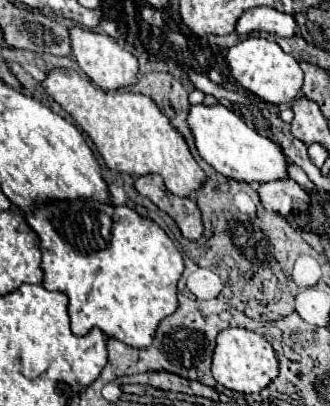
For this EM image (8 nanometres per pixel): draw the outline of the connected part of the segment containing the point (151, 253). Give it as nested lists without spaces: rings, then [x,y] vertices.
[[[57,201],[57,205],[45,205],[45,209],[37,209],[37,213],[29,213],[25,215],[27,223],[31,225],[31,229],[39,235],[41,239],[41,251],[43,251],[43,273],[45,273],[45,281],[43,281],[43,287],[49,289],[49,291],[61,291],[69,297],[69,317],[71,317],[71,331],[75,335],[87,335],[93,327],[101,329],[107,337],[113,337],[113,339],[119,339],[123,341],[125,345],[129,347],[135,347],[135,349],[147,349],[151,347],[153,339],[155,339],[155,333],[157,333],[157,327],[159,323],[173,315],[179,301],[177,301],[177,283],[179,283],[179,277],[183,273],[183,259],[181,259],[181,253],[177,251],[177,247],[173,245],[173,241],[167,237],[167,233],[157,225],[157,223],[151,223],[149,219],[141,217],[135,209],[131,207],[117,207],[117,205],[101,205],[99,201]]]

